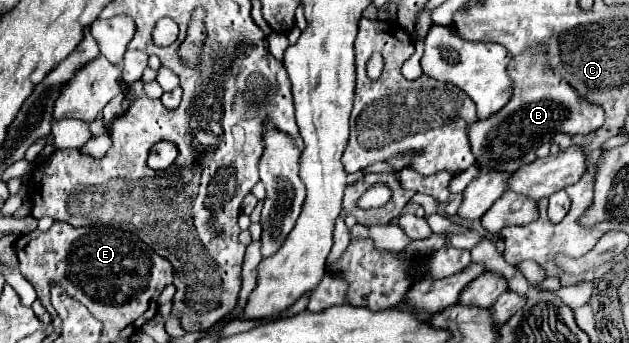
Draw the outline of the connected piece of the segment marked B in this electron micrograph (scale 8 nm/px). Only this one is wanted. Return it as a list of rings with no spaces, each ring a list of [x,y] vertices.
[[[533,50],[513,56],[509,64],[513,78],[513,98],[509,104],[487,120],[477,120],[469,126],[469,142],[477,164],[499,172],[513,172],[535,160],[535,150],[557,132],[589,134],[603,124],[601,108],[581,100],[575,90],[559,78],[553,70],[545,68],[545,52]]]

